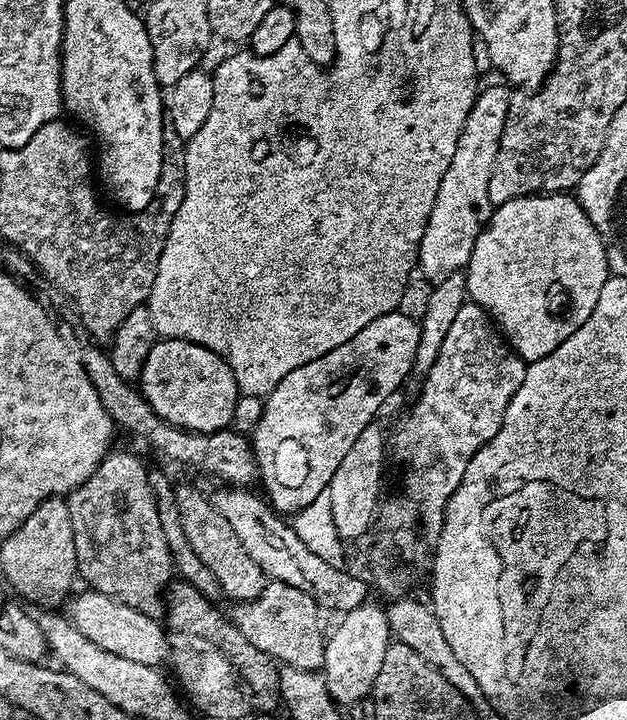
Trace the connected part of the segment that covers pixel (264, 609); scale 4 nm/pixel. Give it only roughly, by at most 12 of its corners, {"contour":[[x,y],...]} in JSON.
{"contour":[[269,579],[231,607],[275,661],[323,669],[326,628],[310,594]]}

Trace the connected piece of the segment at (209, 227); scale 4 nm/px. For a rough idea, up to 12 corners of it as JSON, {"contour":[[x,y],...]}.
{"contour":[[212,72],[146,306],[267,397],[401,307],[448,162]]}

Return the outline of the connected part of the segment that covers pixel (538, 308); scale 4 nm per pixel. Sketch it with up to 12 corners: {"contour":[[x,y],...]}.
{"contour":[[572,194],[495,205],[471,303],[523,360],[598,306],[602,238]]}

